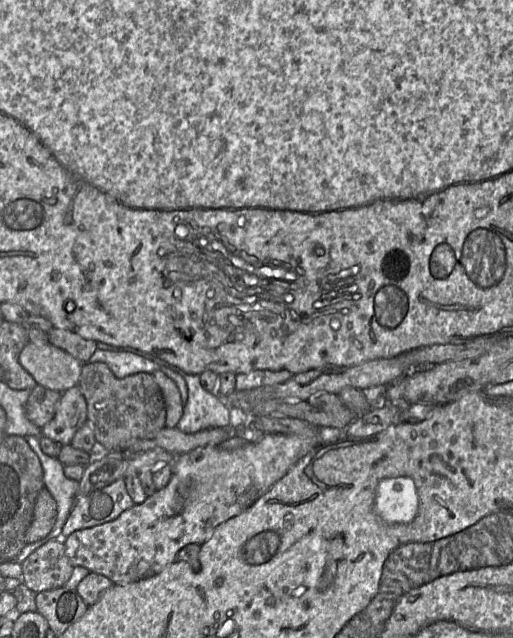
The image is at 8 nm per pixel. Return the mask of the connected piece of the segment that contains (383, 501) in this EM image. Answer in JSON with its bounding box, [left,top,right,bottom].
[374,477,419,524]

